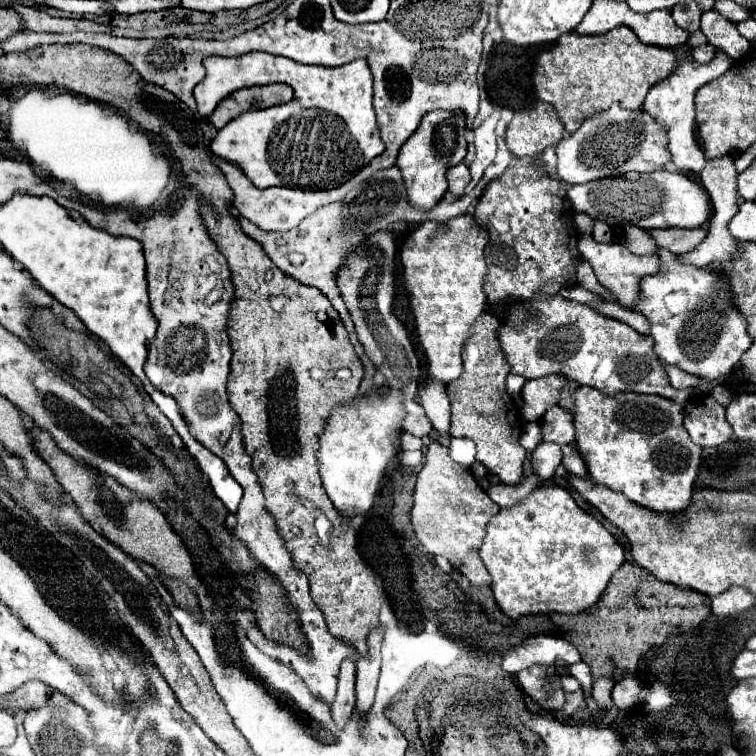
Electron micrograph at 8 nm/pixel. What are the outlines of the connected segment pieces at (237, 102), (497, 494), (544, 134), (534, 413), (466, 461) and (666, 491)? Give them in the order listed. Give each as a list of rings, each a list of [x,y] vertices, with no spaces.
[[[285,83],[239,89],[231,97],[223,99],[221,105],[217,105],[217,109],[213,111],[209,121],[217,129],[223,129],[229,121],[239,117],[241,113],[283,105],[283,103],[289,103],[291,99],[293,99],[293,89],[289,85],[285,85]]]
[[[531,475],[531,477],[527,477],[527,479],[525,479],[521,485],[517,485],[517,487],[499,483],[499,485],[489,487],[487,493],[489,493],[489,497],[491,497],[499,507],[511,507],[511,505],[519,503],[525,495],[529,495],[529,493],[535,489],[535,485],[537,485],[537,475]]]
[[[537,101],[529,109],[515,111],[507,127],[507,147],[515,157],[537,157],[545,147],[557,145],[563,139],[565,127],[559,121],[553,105]]]
[[[547,375],[543,379],[531,379],[525,381],[521,395],[523,395],[523,419],[525,421],[537,421],[545,409],[555,405],[559,401],[559,391],[563,387],[563,377],[559,375]]]
[[[451,437],[449,443],[449,455],[455,463],[463,465],[463,467],[471,467],[475,463],[475,455],[477,455],[477,447],[471,439],[457,439]]]
[[[577,387],[575,429],[577,451],[583,457],[589,479],[593,483],[619,491],[629,501],[657,513],[681,513],[687,509],[701,465],[701,447],[695,445],[689,439],[687,429],[683,429],[683,405],[659,395],[619,393],[615,397],[609,397],[591,387]]]

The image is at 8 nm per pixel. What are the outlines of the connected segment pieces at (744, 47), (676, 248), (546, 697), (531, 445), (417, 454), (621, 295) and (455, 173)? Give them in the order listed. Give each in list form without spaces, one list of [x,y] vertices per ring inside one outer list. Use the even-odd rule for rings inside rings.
[[[713,9],[701,15],[701,31],[713,47],[725,51],[733,59],[741,59],[751,49],[751,43],[739,35],[735,23],[723,19]]]
[[[651,229],[647,233],[657,243],[657,247],[667,249],[675,255],[693,251],[707,235],[703,229],[693,229],[693,231],[687,231],[687,229],[655,229],[653,231]]]
[[[531,665],[531,669],[523,669],[517,673],[517,683],[529,695],[541,709],[545,711],[559,711],[565,707],[565,691],[559,685],[559,675],[555,671],[555,665]]]
[[[527,423],[525,431],[521,435],[521,445],[527,451],[533,451],[541,441],[543,441],[543,437],[539,437],[539,423]]]
[[[401,451],[401,453],[399,453],[399,461],[401,461],[401,465],[407,465],[407,467],[415,467],[415,465],[419,465],[421,459],[423,459],[421,451]]]
[[[581,235],[577,241],[577,249],[585,261],[591,263],[597,281],[607,287],[607,291],[615,297],[619,305],[631,309],[635,301],[639,301],[639,281],[643,275],[651,275],[659,271],[659,255],[635,255],[625,245],[619,243],[597,243],[591,235]]]
[[[459,163],[447,171],[447,183],[449,183],[449,193],[453,197],[461,197],[465,185],[471,181],[469,177],[469,167],[465,163]]]

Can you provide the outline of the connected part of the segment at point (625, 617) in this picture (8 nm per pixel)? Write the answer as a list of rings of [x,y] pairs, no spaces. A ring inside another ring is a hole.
[[[625,563],[615,571],[615,577],[611,577],[607,593],[603,593],[591,609],[575,615],[551,613],[551,621],[563,631],[563,637],[577,647],[581,659],[591,667],[593,679],[599,679],[603,675],[613,677],[613,667],[635,673],[639,659],[647,651],[663,645],[669,635],[697,627],[709,613],[709,597],[693,589],[663,583],[637,563]],[[677,609],[687,609],[687,613],[677,613]]]

